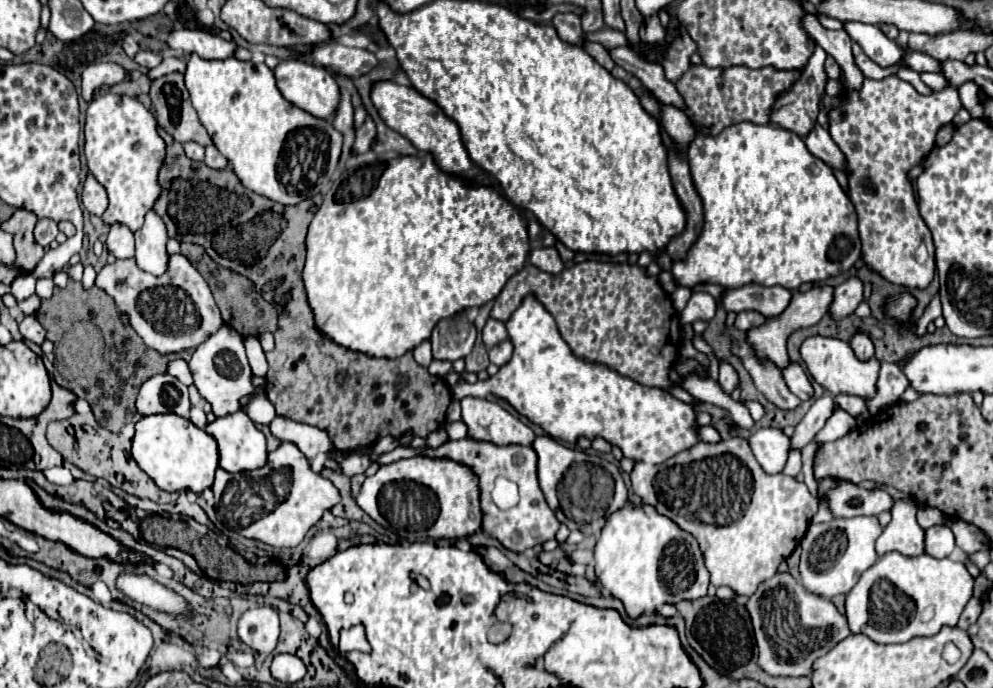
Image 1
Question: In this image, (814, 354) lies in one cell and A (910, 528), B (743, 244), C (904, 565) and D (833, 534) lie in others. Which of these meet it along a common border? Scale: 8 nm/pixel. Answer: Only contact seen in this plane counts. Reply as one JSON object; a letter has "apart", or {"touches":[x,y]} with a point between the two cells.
{"A":"apart","B":"apart","C":"apart","D":"apart"}

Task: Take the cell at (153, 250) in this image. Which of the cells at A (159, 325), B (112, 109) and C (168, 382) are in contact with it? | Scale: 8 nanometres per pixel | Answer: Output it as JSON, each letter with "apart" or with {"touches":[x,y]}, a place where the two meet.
{"A":{"touches":[149,272]},"B":{"touches":[144,220]},"C":"apart"}

